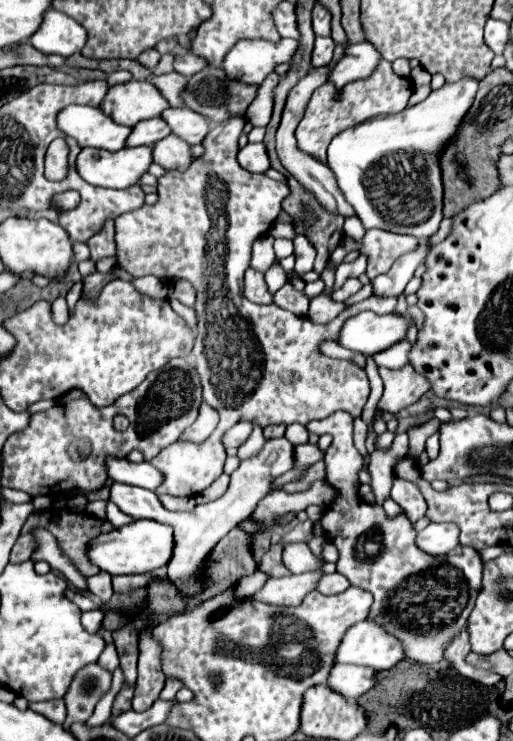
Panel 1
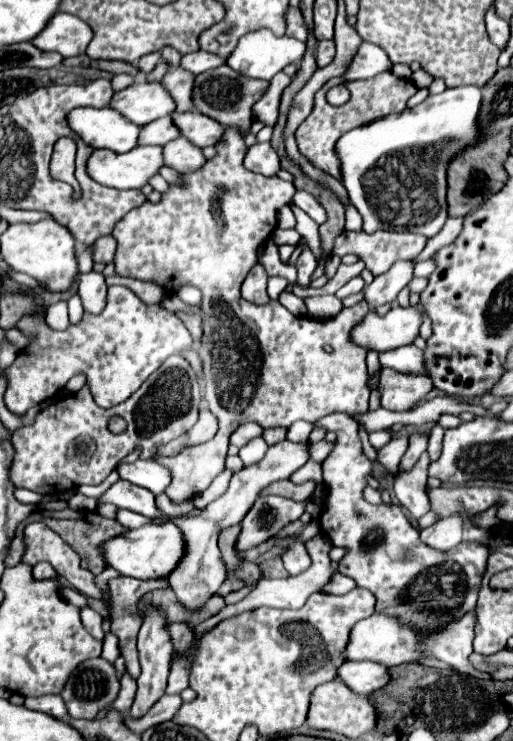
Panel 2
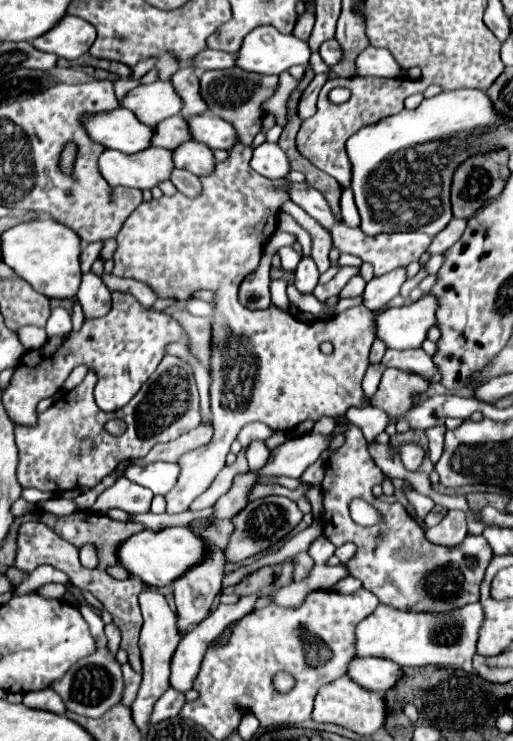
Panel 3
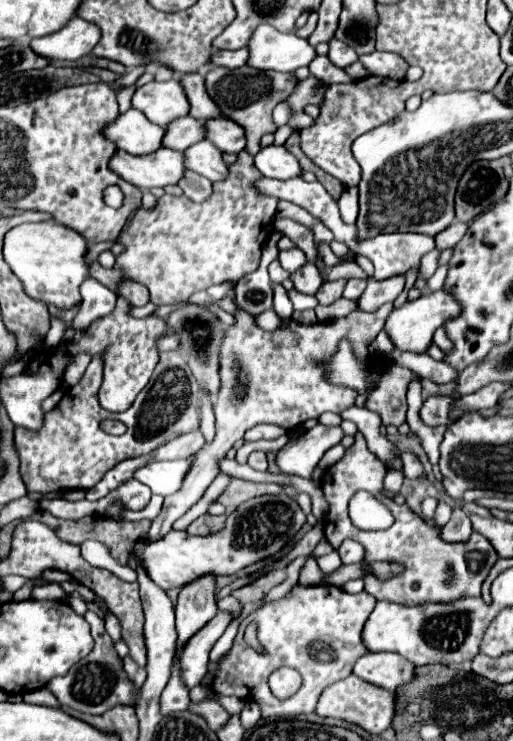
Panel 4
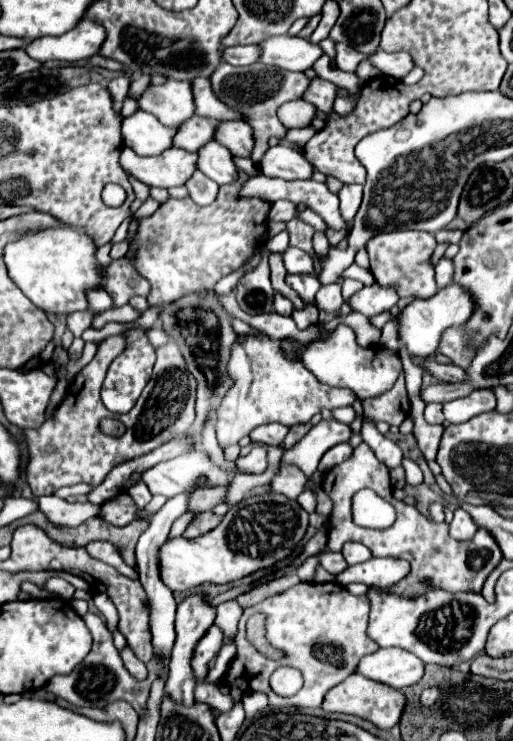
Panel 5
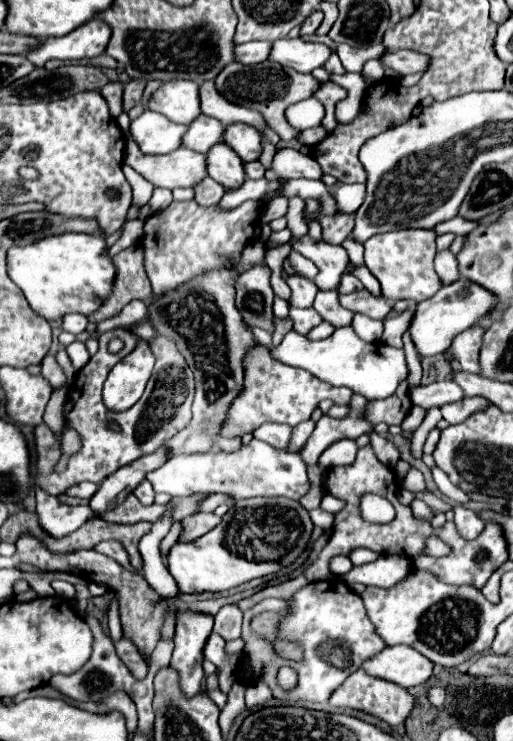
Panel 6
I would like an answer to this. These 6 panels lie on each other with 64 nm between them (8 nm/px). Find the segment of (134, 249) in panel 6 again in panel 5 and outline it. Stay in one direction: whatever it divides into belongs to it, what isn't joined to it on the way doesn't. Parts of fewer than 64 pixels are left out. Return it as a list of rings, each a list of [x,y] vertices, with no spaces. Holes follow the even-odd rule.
[[[120,258],[104,268],[102,288],[112,296],[114,308],[120,308],[128,304],[136,294],[146,296],[150,284],[142,280],[142,276],[136,276],[136,270],[132,268],[132,262],[128,262],[128,258]]]

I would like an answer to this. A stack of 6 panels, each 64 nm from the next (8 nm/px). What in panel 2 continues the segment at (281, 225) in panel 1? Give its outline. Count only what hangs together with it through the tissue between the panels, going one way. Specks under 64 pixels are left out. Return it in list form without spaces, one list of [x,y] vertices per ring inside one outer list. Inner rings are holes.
[[[277,227],[272,233],[272,240],[276,245],[296,244],[300,240],[300,234],[292,229],[281,229]]]

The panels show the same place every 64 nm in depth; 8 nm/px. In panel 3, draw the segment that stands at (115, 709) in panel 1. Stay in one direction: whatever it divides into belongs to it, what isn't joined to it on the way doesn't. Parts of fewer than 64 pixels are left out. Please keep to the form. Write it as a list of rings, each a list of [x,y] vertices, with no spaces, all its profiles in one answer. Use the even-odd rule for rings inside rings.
[[[128,664],[122,666],[122,674],[124,674],[124,692],[122,692],[120,704],[130,708],[132,702],[134,702],[134,698],[136,698],[138,686],[140,686],[140,674],[138,672],[132,672],[132,668]]]

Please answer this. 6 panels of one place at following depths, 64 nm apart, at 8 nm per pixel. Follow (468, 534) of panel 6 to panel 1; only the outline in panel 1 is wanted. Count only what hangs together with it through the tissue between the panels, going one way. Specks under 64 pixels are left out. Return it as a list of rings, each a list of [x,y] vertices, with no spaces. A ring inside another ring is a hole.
[[[428,524],[428,528],[416,536],[416,546],[430,556],[446,556],[456,544],[458,530],[454,524]]]

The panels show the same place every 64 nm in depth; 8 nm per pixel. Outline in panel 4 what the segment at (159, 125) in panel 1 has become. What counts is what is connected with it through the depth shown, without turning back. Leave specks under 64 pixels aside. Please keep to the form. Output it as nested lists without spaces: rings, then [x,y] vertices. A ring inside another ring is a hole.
[[[182,116],[182,118],[172,120],[164,128],[162,146],[172,148],[172,150],[182,150],[182,148],[188,148],[188,146],[200,142],[202,138],[204,138],[204,124],[196,118]]]

